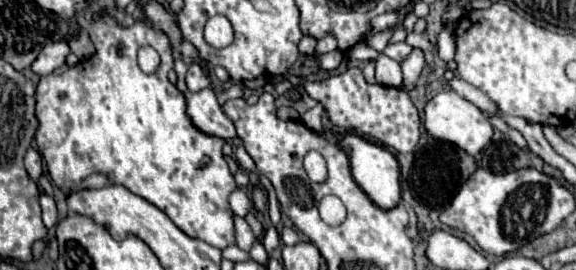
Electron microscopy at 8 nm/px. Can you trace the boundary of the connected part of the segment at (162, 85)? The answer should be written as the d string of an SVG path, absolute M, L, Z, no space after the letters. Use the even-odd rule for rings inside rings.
M111 17L95 19L88 33L95 46L95 55L67 69L63 75L47 75L37 85L39 129L35 135L35 143L47 163L47 171L53 183L61 191L67 191L73 185L79 185L91 173L103 173L108 177L109 183L123 185L135 195L159 207L185 235L203 239L219 249L235 245L229 195L237 189L237 185L221 153L225 141L201 133L189 121L185 113L185 95L167 79L167 73L173 69L167 36L153 31L145 21L137 21L129 29L123 29ZM119 43L123 45L123 55L117 53ZM144 45L153 46L159 53L161 62L153 75L143 73L137 65L137 49ZM203 155L211 157L211 163L205 167L201 167Z

